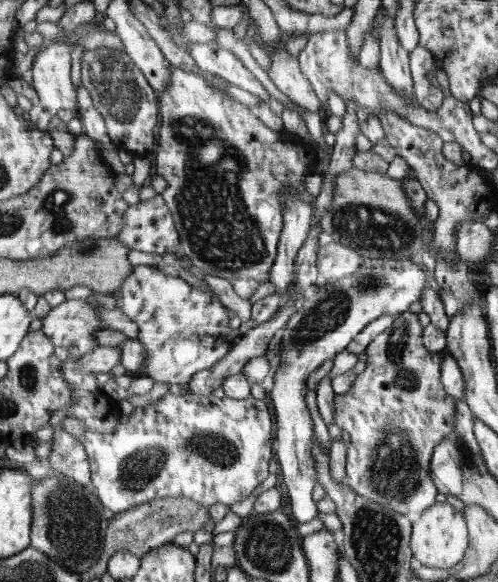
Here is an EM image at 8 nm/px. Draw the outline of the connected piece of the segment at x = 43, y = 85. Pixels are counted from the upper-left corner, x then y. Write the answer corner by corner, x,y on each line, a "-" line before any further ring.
54,42
38,52
31,67
32,85
37,91
40,102
33,104
28,112
32,126
47,131
48,125
58,111
76,110
76,91
72,82
72,63
69,47
64,42

